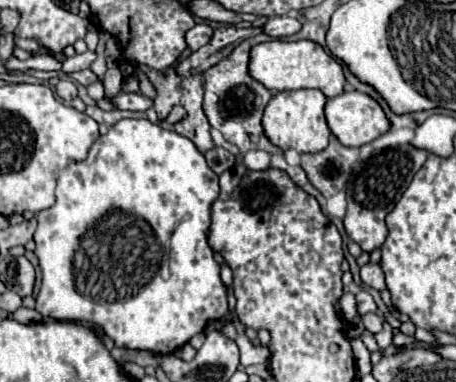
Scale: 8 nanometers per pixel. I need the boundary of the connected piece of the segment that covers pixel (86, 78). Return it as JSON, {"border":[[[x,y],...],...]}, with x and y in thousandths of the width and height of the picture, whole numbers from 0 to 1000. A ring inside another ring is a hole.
{"border":[[[191,178],[191,183],[169,183],[169,188],[156,188],[156,194],[147,194],[147,199],[160,204],[160,209],[169,209],[169,215],[182,220],[182,225],[195,225],[195,220],[204,220],[204,215],[217,209],[217,204],[204,194],[200,178]]]}

